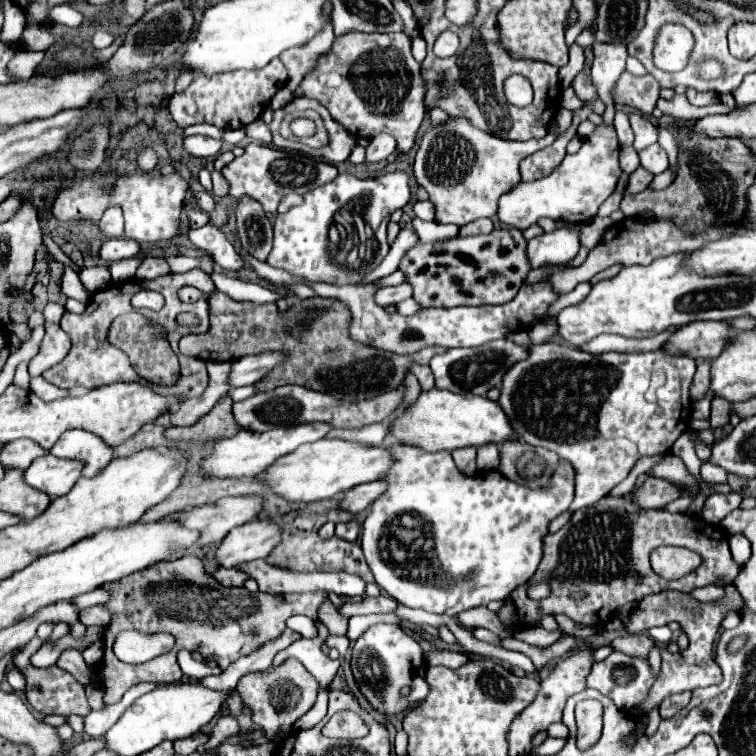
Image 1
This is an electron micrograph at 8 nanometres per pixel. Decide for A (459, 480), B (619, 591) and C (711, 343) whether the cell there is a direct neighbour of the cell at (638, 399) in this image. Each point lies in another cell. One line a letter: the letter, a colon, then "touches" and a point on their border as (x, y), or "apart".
A: touches (574, 480)
B: touches (591, 504)
C: touches (678, 355)

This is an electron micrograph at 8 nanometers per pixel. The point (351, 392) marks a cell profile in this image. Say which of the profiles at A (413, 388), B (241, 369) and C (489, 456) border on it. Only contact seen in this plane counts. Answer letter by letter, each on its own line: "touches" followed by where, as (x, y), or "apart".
A: touches (404, 379)
B: touches (262, 353)
C: apart

